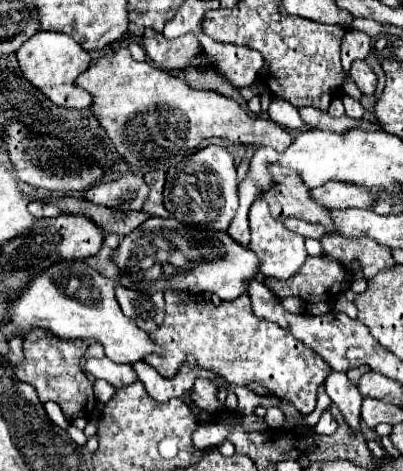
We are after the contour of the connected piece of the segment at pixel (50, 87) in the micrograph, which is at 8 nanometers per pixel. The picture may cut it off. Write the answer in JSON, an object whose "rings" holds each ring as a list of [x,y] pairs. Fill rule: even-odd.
{"rings":[[[38,31],[18,49],[16,57],[18,57],[18,65],[24,77],[34,87],[38,87],[46,97],[50,97],[56,105],[82,109],[92,103],[92,95],[86,89],[80,89],[74,85],[76,77],[84,73],[84,69],[90,67],[92,59],[72,37],[64,33],[56,33],[56,31]]]}

